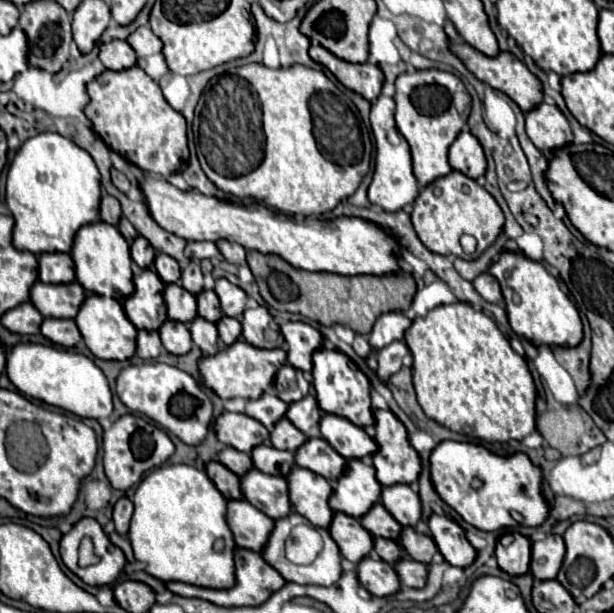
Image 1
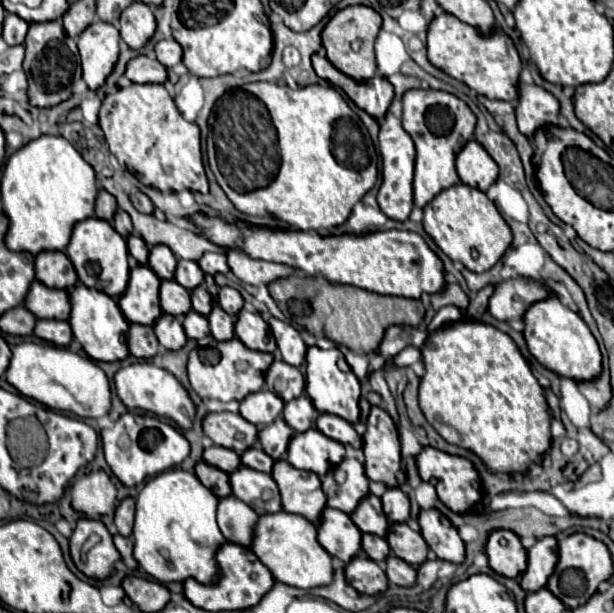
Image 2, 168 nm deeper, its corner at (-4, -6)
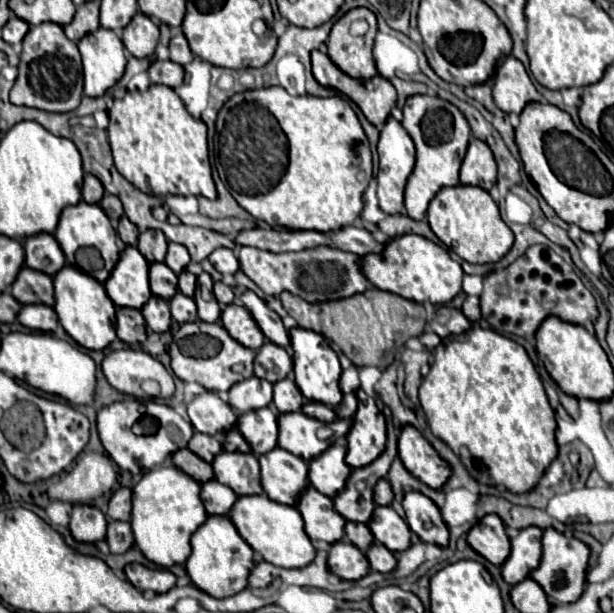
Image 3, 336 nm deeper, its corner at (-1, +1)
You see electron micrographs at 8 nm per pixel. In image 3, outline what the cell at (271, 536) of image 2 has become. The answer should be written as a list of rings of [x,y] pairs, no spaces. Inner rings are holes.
[[[266,494],[238,496],[228,512],[228,518],[254,552],[270,564],[278,564],[282,568],[302,568],[314,558],[314,546],[304,532],[304,520],[296,506],[274,502]]]

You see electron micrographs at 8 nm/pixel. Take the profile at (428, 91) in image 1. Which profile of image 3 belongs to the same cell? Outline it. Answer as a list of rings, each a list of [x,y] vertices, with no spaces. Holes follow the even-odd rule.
[[[412,96],[404,106],[402,126],[410,134],[416,144],[416,166],[406,184],[406,214],[412,220],[424,220],[430,200],[438,190],[446,186],[458,186],[458,172],[470,142],[470,126],[462,112],[454,108],[450,102],[444,102],[438,96]]]

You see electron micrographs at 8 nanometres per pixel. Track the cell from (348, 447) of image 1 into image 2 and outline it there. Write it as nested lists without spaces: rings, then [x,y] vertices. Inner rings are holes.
[[[321,413],[317,417],[317,423],[315,427],[327,435],[329,439],[337,441],[337,443],[343,443],[343,445],[351,445],[355,449],[361,449],[363,447],[363,441],[361,437],[357,435],[357,431],[353,429],[353,425],[337,415],[329,415],[329,413]]]

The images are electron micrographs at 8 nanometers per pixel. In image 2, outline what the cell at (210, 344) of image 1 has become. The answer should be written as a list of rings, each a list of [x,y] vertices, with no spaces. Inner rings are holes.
[[[189,311],[189,313],[185,315],[185,319],[183,319],[183,329],[185,329],[187,337],[191,337],[191,339],[195,339],[195,341],[199,341],[199,339],[203,339],[203,337],[207,337],[207,335],[211,333],[211,331],[209,331],[209,321],[207,321],[207,317],[199,315],[197,311]]]

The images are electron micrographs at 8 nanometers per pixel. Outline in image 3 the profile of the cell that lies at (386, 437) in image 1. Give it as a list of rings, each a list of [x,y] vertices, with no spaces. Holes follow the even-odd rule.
[[[356,390],[358,410],[354,414],[350,432],[346,434],[348,452],[346,462],[350,468],[362,468],[362,464],[374,462],[386,448],[386,418],[380,414],[376,398],[364,390]]]

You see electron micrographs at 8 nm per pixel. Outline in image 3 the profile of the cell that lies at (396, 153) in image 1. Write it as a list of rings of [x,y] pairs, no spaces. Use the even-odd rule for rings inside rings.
[[[388,118],[380,132],[380,142],[378,142],[378,154],[380,154],[380,172],[378,172],[378,190],[376,196],[380,200],[380,208],[384,214],[402,214],[404,212],[404,186],[408,176],[412,174],[414,168],[414,142],[408,136],[408,132],[402,128],[400,122],[394,118]]]

